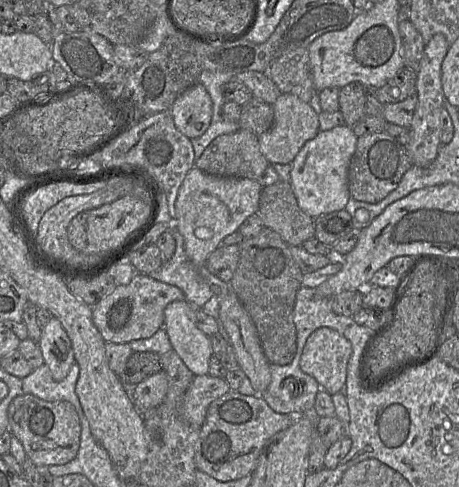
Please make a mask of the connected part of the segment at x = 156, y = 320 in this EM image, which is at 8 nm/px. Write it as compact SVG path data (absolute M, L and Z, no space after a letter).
M137 273L129 284L116 286L112 293L92 307L92 321L105 342L130 343L150 338L163 328L166 306L182 300L186 300L185 294L176 286Z

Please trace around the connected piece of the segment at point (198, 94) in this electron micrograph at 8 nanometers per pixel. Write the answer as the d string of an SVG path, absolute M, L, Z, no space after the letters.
M196 82L174 101L170 110L177 129L194 139L203 135L210 125L212 100L206 88Z

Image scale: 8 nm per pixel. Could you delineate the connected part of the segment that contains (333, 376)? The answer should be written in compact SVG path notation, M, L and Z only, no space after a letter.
M319 328L307 339L300 359L301 370L313 377L330 395L344 389L351 343L331 328Z

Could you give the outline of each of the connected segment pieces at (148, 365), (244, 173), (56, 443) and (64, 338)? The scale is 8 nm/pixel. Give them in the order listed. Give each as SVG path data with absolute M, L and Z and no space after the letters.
M134 352L129 357L120 379L127 388L134 388L146 378L161 371L160 355L154 352Z
M238 129L216 137L195 160L194 166L217 176L235 176L257 180L269 166L261 153L258 136Z
M22 394L15 397L8 408L9 431L16 437L28 456L37 466L50 467L64 465L72 461L80 446L81 425L74 406L67 401L48 402L32 394Z
M52 317L42 328L39 346L55 381L63 380L75 362L71 341L60 321Z

